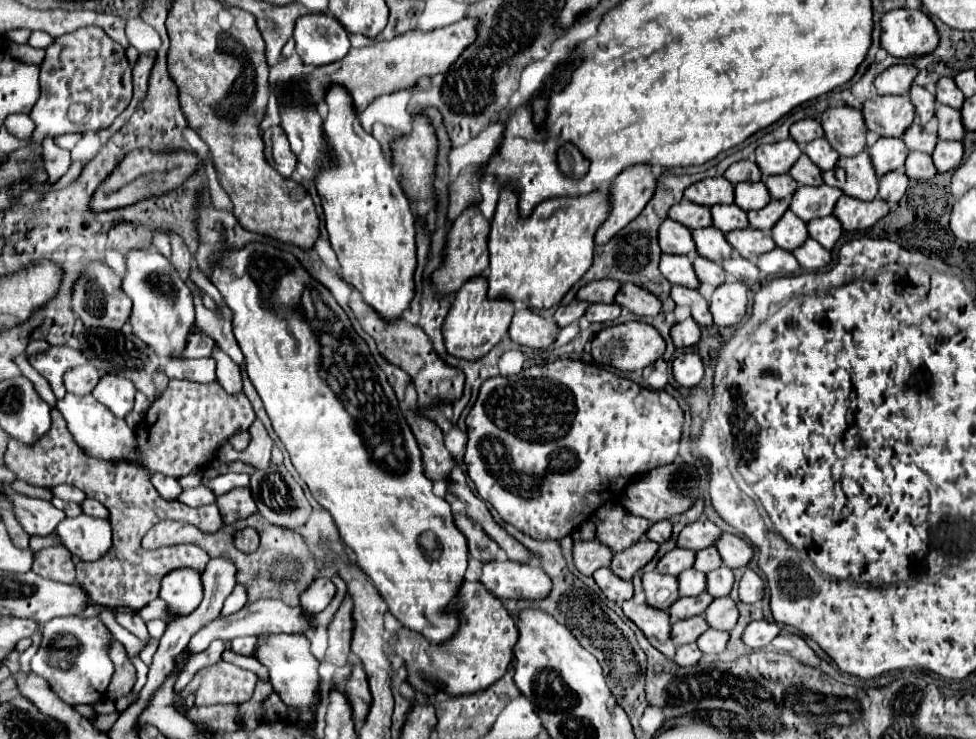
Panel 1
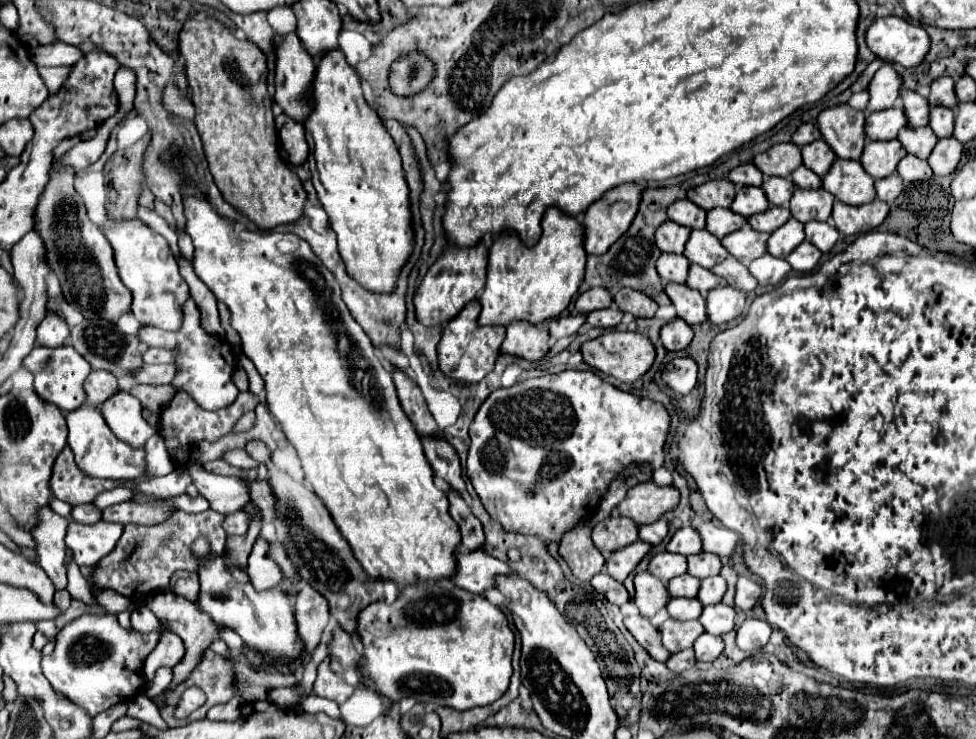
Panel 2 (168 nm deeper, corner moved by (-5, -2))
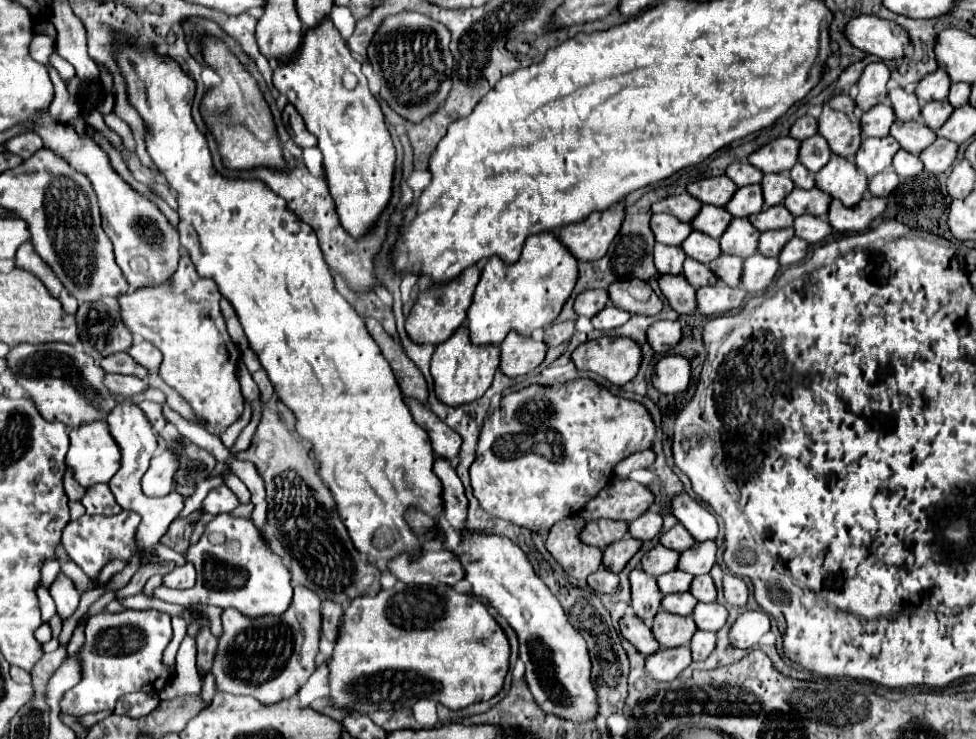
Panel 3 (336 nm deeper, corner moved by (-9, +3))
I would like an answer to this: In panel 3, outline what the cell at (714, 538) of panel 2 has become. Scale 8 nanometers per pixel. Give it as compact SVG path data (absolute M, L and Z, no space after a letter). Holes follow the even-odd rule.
M681 492L671 498L671 512L695 540L715 540L719 532L715 516L697 500L693 500L687 492Z

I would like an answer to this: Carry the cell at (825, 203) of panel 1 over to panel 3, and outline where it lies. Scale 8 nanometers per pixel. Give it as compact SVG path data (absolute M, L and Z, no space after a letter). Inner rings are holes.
M795 188L787 198L785 198L785 208L793 216L801 214L811 214L811 216L825 216L831 204L831 196L813 188L813 190L801 190Z

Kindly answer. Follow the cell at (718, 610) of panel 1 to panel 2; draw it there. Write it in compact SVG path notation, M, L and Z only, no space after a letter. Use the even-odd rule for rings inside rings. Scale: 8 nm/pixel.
M713 603L703 609L699 617L705 631L711 635L725 635L735 627L735 609L725 603Z

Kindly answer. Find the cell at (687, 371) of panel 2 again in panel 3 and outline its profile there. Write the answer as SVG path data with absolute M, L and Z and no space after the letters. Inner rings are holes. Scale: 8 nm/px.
M669 354L655 364L655 374L651 382L663 394L679 394L689 386L689 380L691 380L691 366L687 358Z

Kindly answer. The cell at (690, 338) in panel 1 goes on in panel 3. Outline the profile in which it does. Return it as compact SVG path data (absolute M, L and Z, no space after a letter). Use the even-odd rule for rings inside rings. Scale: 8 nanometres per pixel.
M659 320L659 322L651 324L649 330L647 330L647 342L655 350L655 354L663 354L663 352L675 348L679 338L681 338L679 322Z

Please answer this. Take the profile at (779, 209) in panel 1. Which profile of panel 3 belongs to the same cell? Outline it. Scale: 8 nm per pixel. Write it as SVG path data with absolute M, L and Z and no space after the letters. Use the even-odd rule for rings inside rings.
M777 204L777 206L765 208L765 210L757 212L757 214L751 214L751 216L749 216L749 222L751 222L759 232L765 232L765 230L791 228L791 226L793 226L793 216L791 216L791 212L785 210L783 204Z

